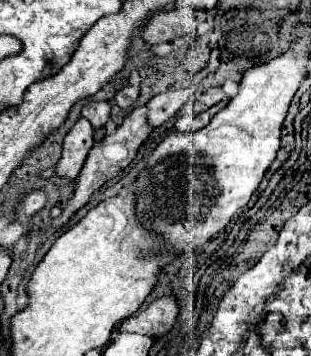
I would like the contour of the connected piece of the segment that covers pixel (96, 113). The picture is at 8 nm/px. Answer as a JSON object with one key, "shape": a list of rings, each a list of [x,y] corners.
{"shape":[[[91,102],[91,104],[83,106],[83,116],[91,122],[91,126],[95,130],[99,130],[99,128],[103,128],[107,124],[109,112],[111,112],[109,102]]]}

